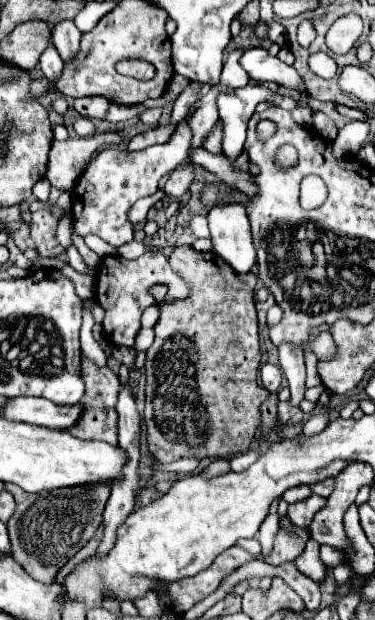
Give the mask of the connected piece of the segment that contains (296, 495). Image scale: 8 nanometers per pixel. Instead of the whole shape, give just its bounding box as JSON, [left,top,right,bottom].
[283,486,313,504]

